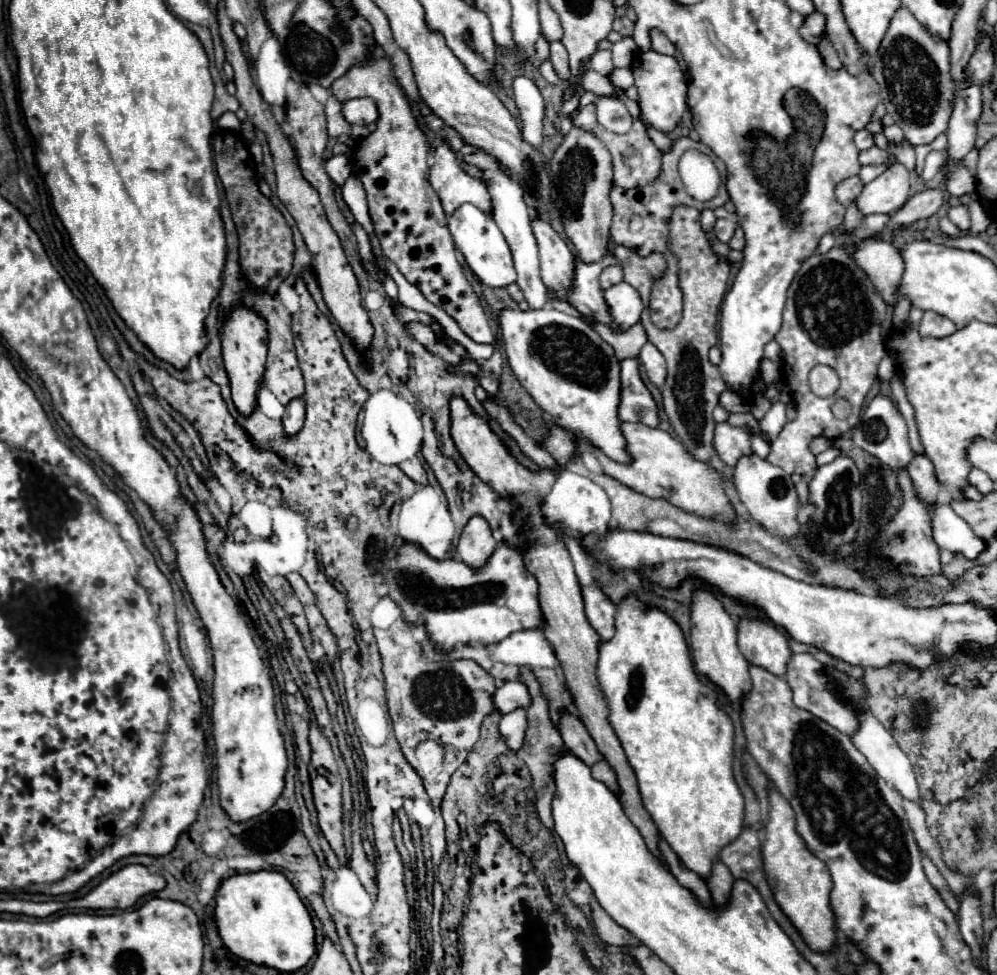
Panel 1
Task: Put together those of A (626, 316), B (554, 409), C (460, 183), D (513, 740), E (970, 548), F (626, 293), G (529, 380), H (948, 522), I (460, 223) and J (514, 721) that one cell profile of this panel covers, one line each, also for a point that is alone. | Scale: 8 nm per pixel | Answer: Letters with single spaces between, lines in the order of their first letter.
A F
B G
C
D J
E H
I

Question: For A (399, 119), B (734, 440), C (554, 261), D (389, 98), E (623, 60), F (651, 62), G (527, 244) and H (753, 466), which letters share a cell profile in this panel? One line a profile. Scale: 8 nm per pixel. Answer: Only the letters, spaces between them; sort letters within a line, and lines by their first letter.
A D
B
C
E
F
G
H

